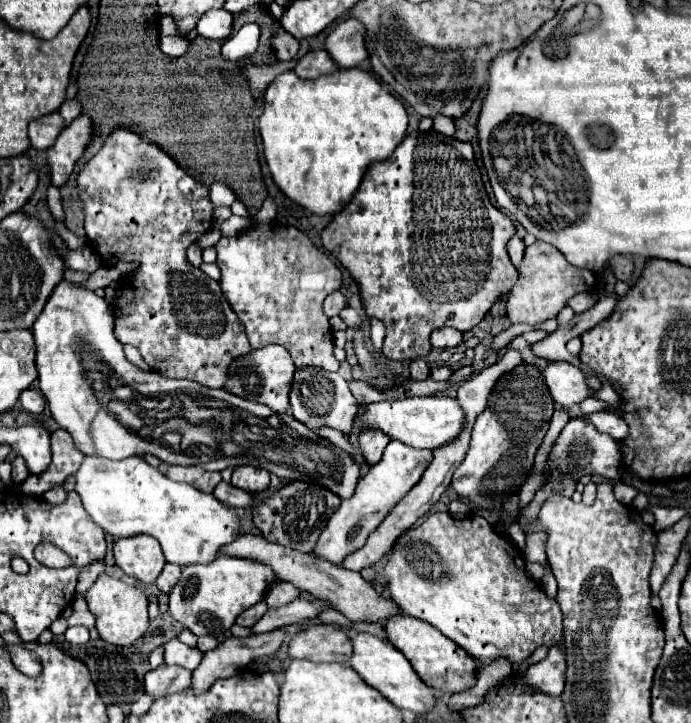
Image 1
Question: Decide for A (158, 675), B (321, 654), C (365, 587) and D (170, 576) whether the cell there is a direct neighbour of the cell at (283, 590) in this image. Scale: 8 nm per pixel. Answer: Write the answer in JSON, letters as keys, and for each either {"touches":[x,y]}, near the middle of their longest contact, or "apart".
{"A":"apart","B":"apart","C":{"touches":[291,583]},"D":"apart"}

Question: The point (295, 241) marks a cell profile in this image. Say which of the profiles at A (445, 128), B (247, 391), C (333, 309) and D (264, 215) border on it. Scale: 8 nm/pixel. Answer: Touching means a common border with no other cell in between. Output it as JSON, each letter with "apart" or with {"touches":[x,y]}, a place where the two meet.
{"A":"apart","B":{"touches":[280,346]},"C":{"touches":[323,302]},"D":{"touches":[263,222]}}

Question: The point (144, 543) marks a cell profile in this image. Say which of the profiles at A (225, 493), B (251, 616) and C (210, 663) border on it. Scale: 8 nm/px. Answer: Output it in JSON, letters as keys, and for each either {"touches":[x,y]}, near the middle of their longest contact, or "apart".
{"A":"apart","B":"apart","C":"apart"}

